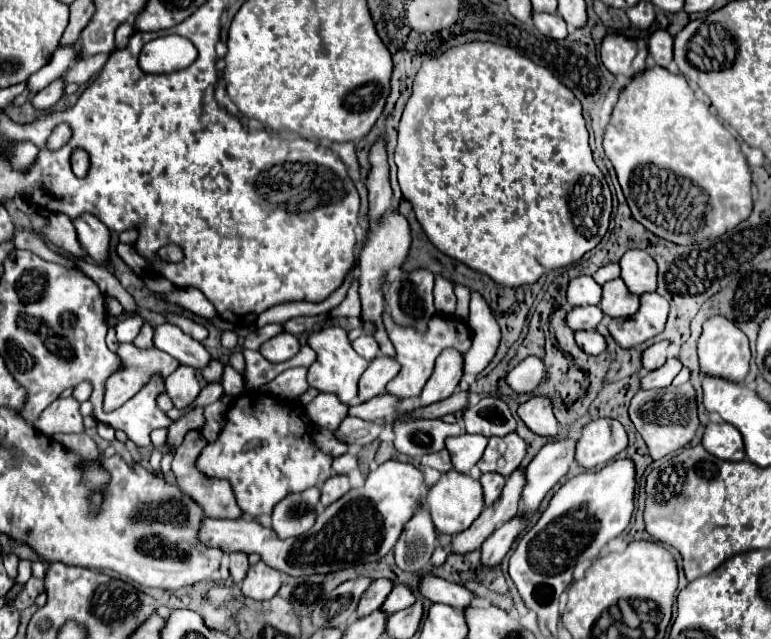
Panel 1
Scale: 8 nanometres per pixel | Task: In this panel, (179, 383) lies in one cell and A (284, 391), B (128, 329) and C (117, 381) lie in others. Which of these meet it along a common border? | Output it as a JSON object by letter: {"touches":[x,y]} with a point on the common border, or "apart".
{"A":"apart","B":"apart","C":{"touches":[173,371]}}

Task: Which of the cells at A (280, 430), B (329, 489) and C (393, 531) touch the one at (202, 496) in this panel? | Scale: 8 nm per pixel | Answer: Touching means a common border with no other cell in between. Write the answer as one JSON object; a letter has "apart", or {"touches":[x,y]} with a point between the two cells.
{"A":{"touches":[218,478]},"B":"apart","C":{"touches":[223,518]}}

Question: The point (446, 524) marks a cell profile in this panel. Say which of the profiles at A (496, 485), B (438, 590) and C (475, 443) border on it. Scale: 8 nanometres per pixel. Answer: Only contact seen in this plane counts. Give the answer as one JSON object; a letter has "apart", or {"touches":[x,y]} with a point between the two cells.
{"A":{"touches":[482,492]},"B":"apart","C":{"touches":[459,471]}}

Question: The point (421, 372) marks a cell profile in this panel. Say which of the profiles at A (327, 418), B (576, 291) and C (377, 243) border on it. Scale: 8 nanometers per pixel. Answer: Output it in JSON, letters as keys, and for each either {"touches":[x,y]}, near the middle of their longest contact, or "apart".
{"A":"apart","B":"apart","C":{"touches":[387,334]}}

